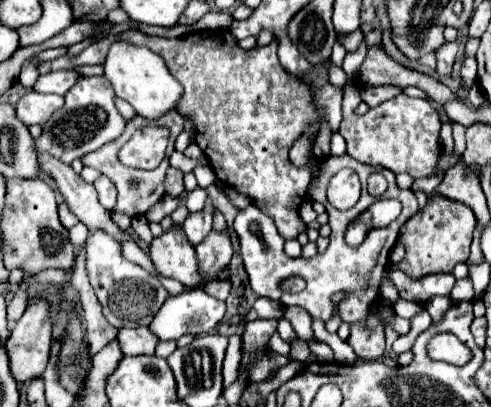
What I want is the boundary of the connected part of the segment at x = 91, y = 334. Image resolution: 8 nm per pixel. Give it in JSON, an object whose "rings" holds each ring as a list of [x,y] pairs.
{"rings":[[[82,248],[80,256],[76,258],[76,264],[74,264],[74,276],[72,276],[70,284],[82,296],[82,316],[86,322],[86,340],[88,340],[90,348],[90,360],[87,369],[90,370],[94,354],[98,350],[102,350],[110,340],[114,340],[118,330],[112,324],[108,324],[108,320],[100,312],[100,304],[96,300],[96,294],[92,292],[92,286],[88,284],[88,276],[86,276],[86,268],[84,268],[84,254],[86,252]]]}

